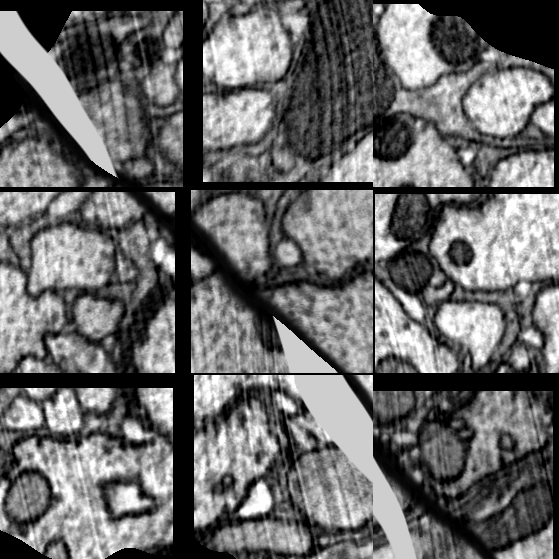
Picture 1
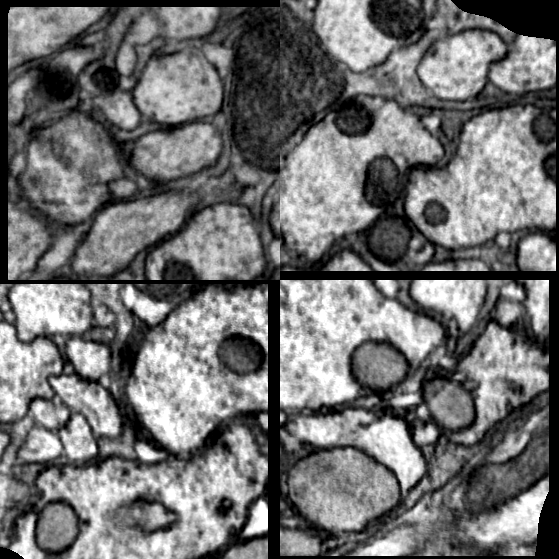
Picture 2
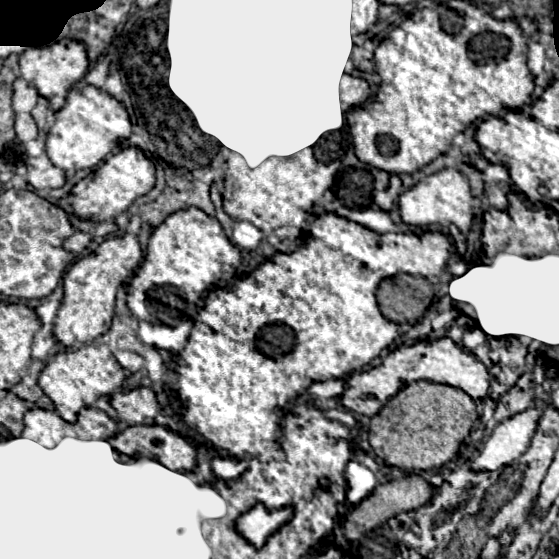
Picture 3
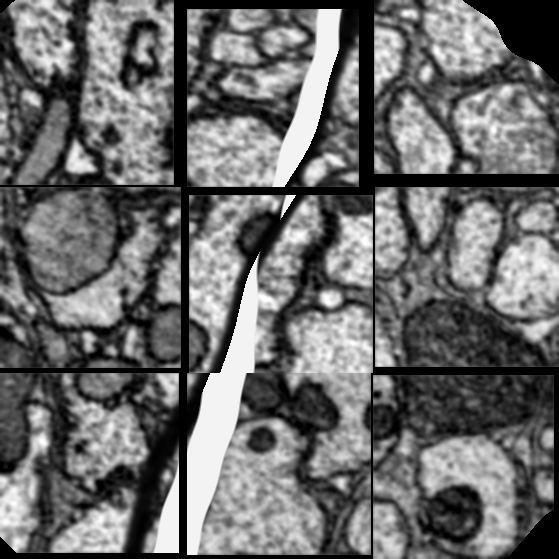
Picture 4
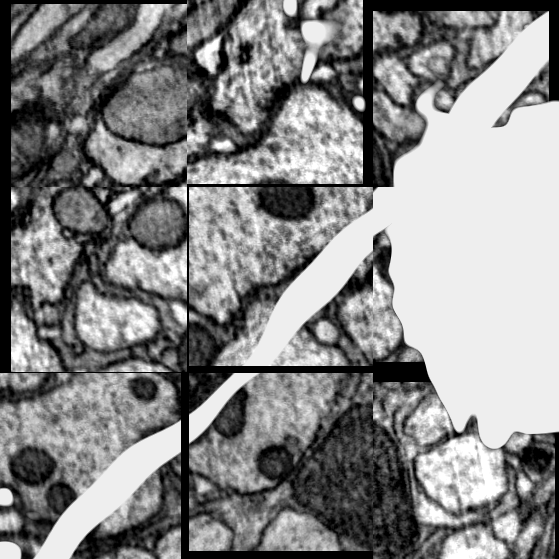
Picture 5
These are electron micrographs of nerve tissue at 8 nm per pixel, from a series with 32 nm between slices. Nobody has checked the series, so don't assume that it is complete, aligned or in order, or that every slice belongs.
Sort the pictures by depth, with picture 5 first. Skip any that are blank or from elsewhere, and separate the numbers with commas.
5, 4, 2, 1, 3

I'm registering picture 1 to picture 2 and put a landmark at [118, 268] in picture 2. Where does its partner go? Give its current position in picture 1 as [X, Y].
[131, 219]

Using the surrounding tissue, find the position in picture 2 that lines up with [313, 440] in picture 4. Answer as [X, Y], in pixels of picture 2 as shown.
[408, 168]

